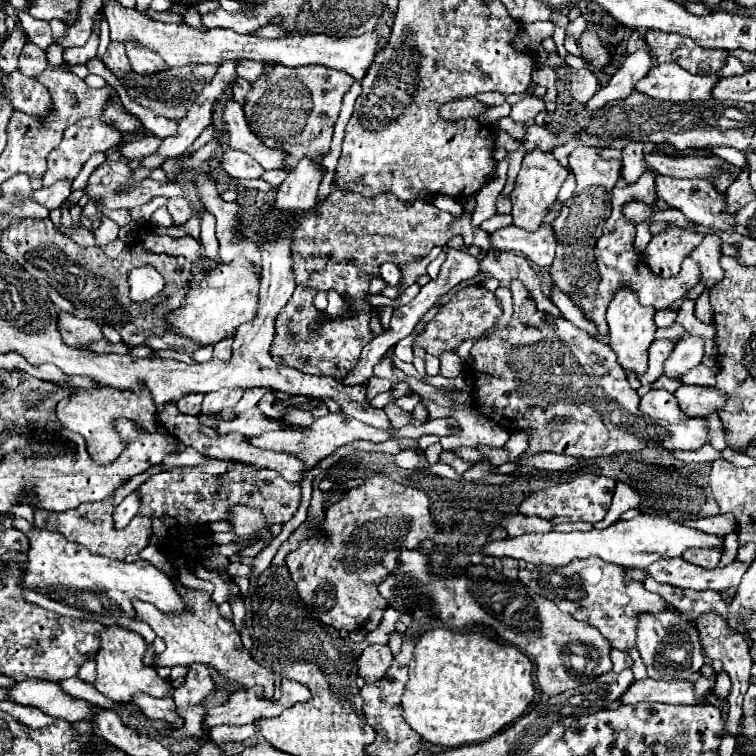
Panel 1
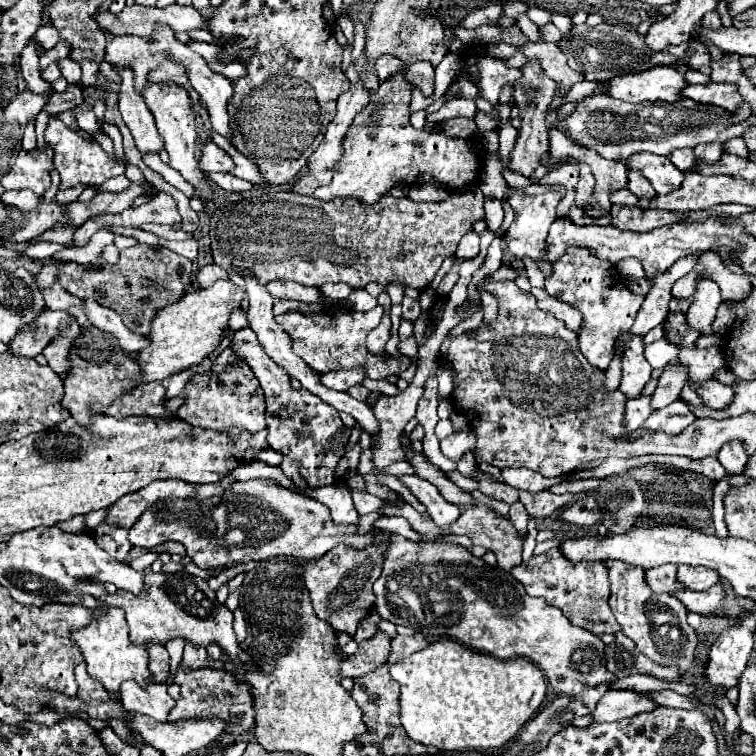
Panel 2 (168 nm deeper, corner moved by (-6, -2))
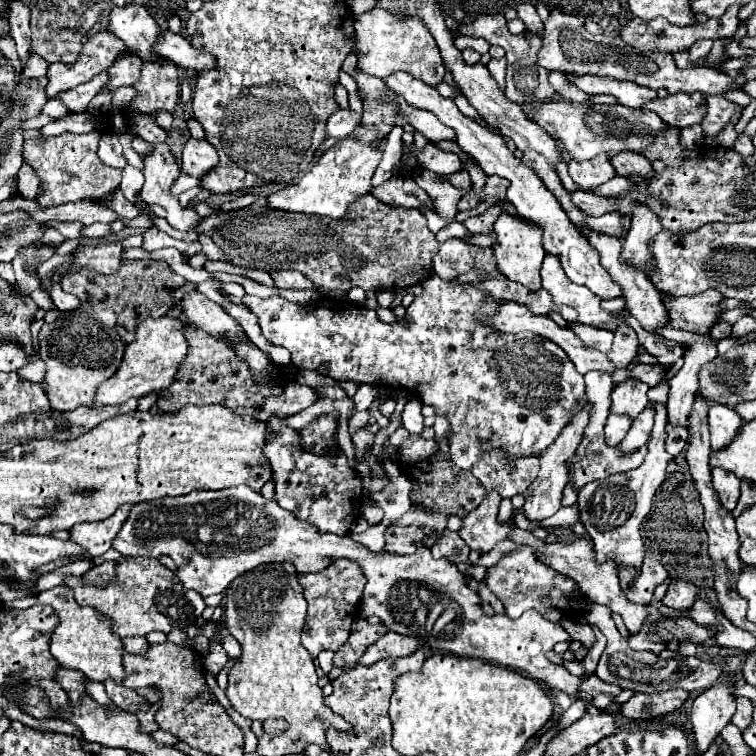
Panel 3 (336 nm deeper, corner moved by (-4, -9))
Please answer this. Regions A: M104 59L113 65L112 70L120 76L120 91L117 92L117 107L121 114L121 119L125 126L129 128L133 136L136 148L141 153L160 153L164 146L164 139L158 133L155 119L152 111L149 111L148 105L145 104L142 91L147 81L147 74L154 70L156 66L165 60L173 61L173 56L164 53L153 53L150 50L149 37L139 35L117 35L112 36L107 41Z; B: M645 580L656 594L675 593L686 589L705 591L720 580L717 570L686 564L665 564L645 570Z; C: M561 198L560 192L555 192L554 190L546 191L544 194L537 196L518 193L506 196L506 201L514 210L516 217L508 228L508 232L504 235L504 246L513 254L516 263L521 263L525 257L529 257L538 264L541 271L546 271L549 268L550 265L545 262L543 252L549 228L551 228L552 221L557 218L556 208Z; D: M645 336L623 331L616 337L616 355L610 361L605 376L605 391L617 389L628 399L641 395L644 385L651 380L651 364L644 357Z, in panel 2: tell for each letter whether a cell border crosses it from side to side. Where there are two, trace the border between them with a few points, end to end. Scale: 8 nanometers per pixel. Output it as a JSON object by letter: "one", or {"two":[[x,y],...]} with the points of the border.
{"A":{"two":[[113,66],[127,66],[134,75],[134,86],[140,93]]},"B":{"two":[[677,565],[676,578],[687,588]]},"C":"one","D":{"two":[[616,354],[618,355],[621,371],[619,388]]}}

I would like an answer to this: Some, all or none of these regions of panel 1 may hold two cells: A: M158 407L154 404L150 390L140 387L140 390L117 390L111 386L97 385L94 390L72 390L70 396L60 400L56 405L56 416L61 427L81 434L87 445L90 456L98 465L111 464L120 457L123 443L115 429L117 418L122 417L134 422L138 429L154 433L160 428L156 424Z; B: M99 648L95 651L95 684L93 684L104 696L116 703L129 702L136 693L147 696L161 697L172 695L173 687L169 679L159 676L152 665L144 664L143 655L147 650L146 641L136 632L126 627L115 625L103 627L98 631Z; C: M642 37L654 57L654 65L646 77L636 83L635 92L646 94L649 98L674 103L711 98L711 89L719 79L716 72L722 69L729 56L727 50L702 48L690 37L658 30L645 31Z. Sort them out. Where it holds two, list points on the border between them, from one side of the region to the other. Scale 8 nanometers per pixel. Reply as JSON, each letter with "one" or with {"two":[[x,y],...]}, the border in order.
{"A":"one","B":"one","C":{"two":[[654,64],[675,62],[691,73],[715,75]]}}

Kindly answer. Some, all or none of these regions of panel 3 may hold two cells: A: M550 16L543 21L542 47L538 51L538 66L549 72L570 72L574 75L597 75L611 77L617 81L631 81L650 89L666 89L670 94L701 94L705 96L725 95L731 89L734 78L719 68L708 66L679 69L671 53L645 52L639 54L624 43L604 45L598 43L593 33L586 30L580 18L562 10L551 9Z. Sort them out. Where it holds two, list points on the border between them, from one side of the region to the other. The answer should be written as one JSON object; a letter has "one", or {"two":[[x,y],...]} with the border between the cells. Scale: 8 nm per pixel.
{"A":"one"}

